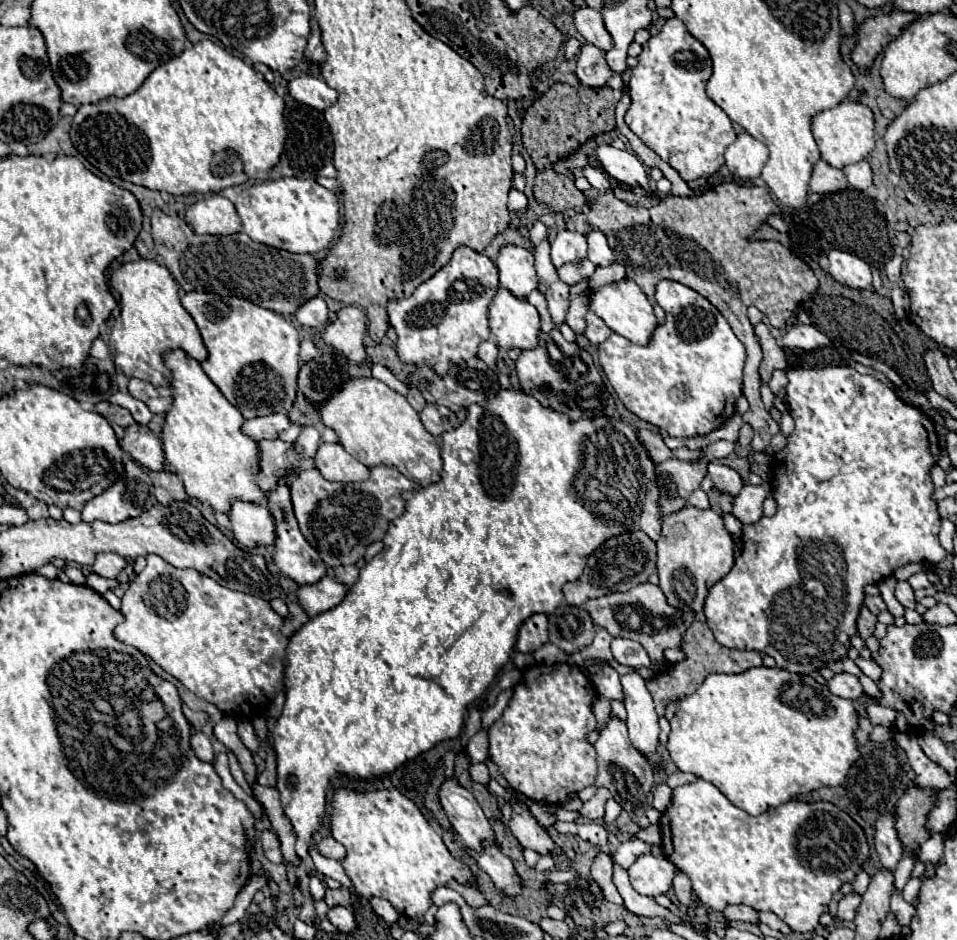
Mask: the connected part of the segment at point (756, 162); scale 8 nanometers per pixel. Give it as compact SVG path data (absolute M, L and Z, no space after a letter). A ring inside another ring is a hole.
M747 132L739 134L737 140L725 152L727 168L731 170L733 176L739 176L743 180L757 178L767 158L769 158L767 146Z

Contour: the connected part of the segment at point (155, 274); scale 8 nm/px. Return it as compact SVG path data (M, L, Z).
M147 258L125 262L111 270L109 282L119 294L121 304L121 314L111 329L109 346L113 350L115 366L127 378L141 378L153 386L167 386L171 376L163 366L163 354L171 348L183 348L191 358L199 362L205 360L207 350L201 334L189 312L181 306L179 284L163 264Z

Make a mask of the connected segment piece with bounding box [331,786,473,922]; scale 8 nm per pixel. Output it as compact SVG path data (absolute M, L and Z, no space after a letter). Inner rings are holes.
M341 786L333 792L331 808L331 836L347 850L341 866L361 896L385 898L399 914L423 922L423 914L431 906L431 892L437 886L451 878L461 884L473 880L469 868L449 854L415 802L397 788L363 792Z

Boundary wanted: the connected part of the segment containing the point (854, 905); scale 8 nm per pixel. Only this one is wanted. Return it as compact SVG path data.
M849 892L847 896L841 898L841 902L839 902L839 910L837 910L837 916L839 916L841 920L855 920L855 914L857 914L859 902L861 902L861 896L859 896L857 892Z

